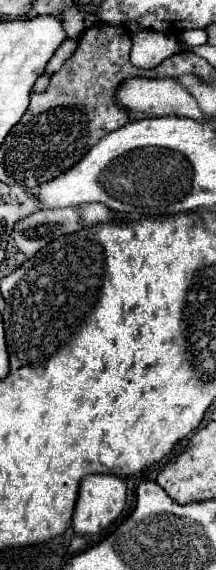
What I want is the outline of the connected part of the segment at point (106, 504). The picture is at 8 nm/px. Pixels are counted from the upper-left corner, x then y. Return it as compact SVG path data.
M89 474L81 480L73 514L77 534L97 534L125 508L125 480L113 474Z

